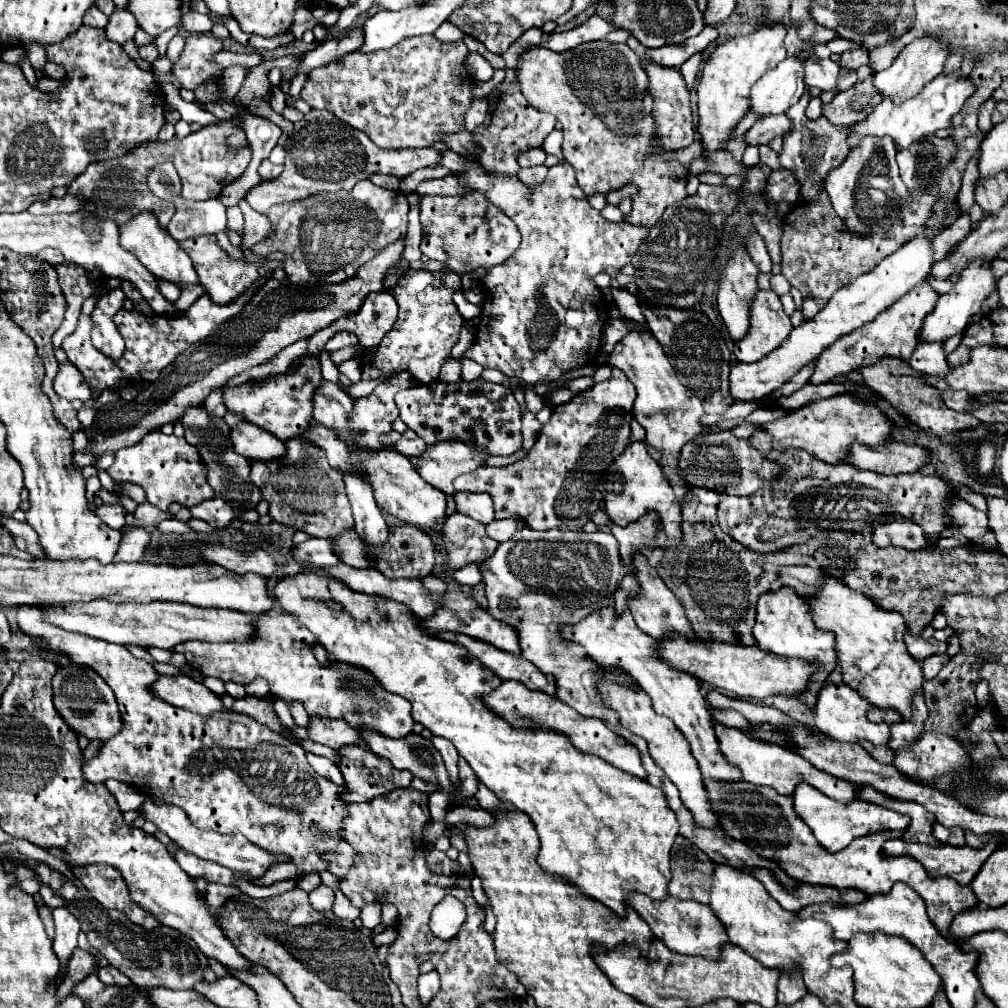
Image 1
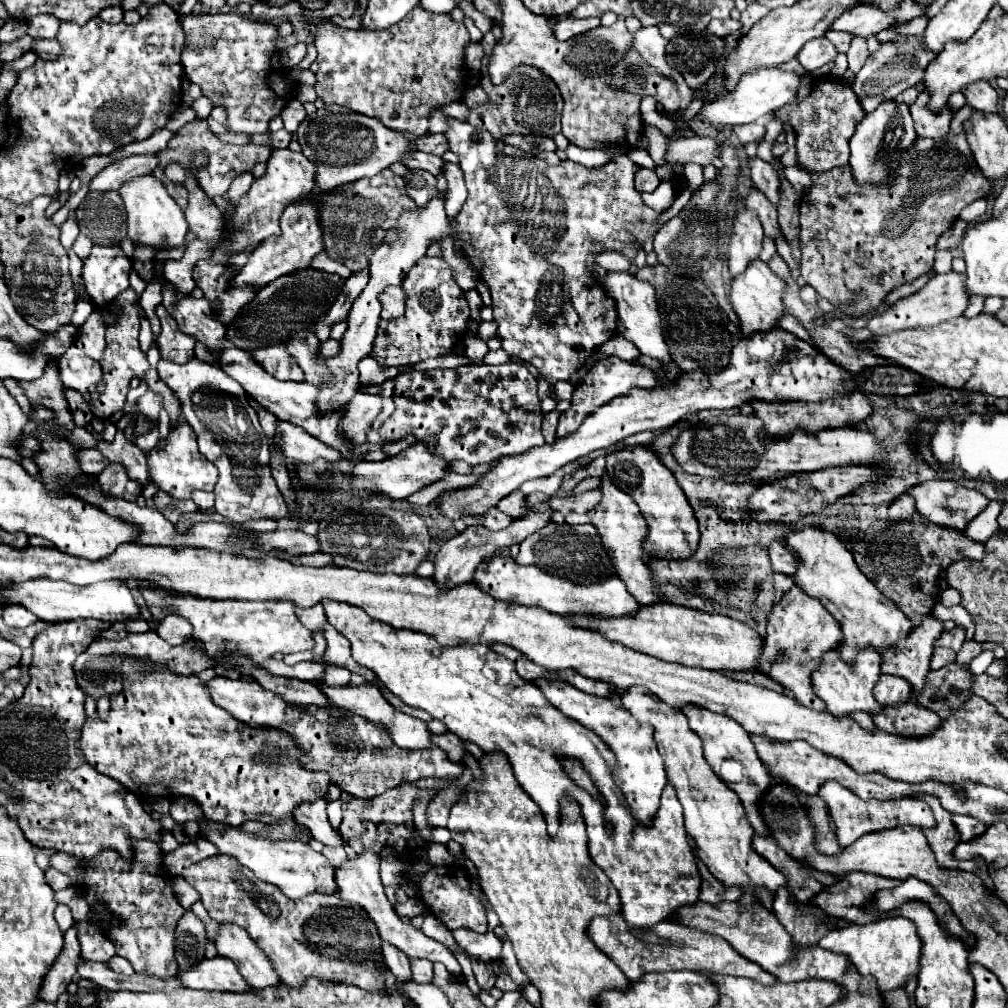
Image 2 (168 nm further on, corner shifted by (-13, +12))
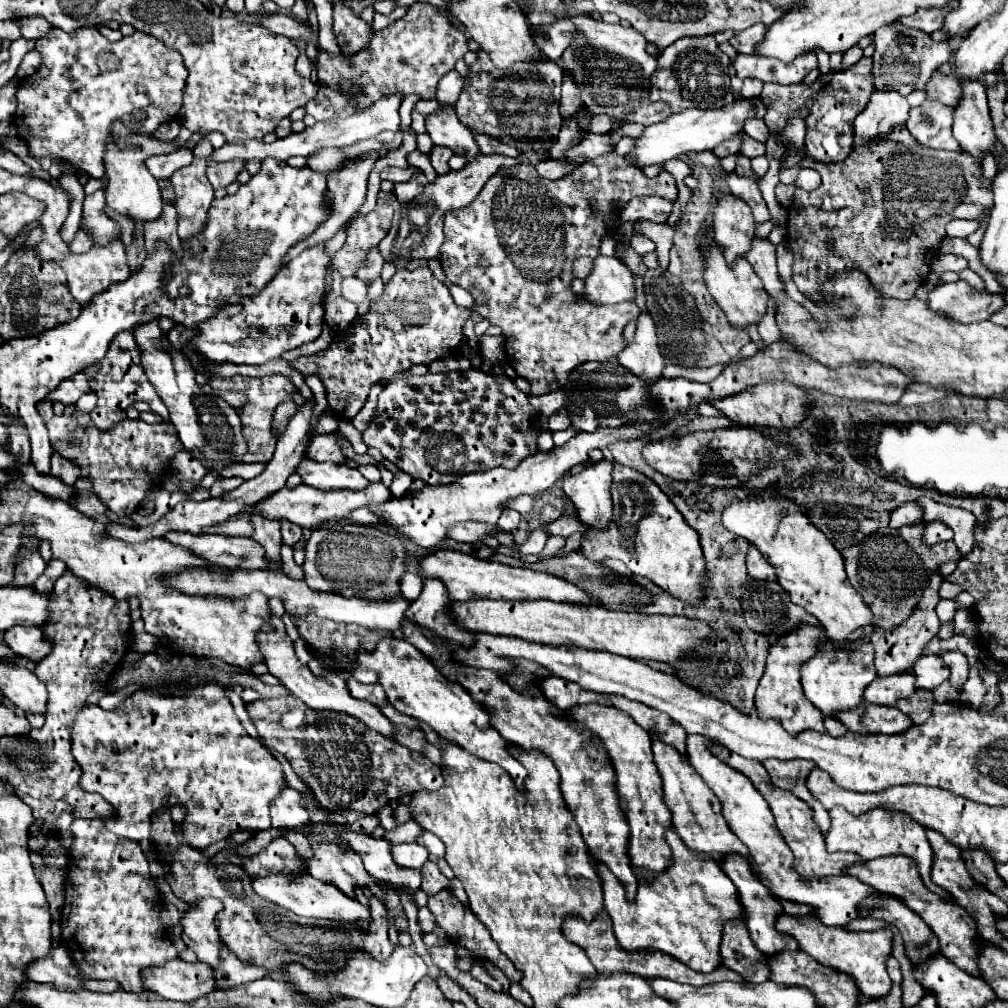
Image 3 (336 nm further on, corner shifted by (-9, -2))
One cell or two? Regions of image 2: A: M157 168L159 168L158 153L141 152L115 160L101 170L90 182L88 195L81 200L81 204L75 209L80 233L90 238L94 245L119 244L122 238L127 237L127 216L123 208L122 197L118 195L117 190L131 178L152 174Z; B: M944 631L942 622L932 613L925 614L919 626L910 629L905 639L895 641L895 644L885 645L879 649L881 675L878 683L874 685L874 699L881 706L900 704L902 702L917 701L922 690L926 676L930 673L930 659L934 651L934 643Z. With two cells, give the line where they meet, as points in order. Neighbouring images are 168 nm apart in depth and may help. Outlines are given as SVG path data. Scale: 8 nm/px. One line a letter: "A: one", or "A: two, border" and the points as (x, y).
A: two, border (89, 190), (111, 189), (116, 191)
B: two, border (881, 674), (898, 675), (905, 679), (910, 684), (911, 698)

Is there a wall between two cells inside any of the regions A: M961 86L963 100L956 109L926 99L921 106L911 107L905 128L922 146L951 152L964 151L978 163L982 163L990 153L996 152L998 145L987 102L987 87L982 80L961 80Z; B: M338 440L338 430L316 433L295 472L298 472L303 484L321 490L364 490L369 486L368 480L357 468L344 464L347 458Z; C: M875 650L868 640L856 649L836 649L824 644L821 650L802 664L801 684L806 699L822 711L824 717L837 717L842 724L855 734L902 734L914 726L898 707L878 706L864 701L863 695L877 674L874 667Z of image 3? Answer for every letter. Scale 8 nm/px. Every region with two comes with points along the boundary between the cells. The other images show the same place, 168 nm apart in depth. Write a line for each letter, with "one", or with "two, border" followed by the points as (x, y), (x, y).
A: two, border (954, 108), (951, 129), (960, 150)
B: two, border (304, 456), (315, 461), (331, 461), (343, 464)
C: two, border (863, 700), (859, 705), (851, 709), (842, 710), (835, 715)

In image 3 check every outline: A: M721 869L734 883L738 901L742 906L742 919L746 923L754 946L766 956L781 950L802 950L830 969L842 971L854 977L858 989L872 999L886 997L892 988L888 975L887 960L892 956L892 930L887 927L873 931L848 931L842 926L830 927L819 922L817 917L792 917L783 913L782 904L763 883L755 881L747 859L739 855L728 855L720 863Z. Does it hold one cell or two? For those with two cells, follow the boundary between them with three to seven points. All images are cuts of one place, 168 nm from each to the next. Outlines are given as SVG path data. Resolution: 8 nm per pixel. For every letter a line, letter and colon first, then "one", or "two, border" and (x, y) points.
A: two, border (783, 913), (775, 921), (775, 927), (783, 933), (788, 933), (799, 948)

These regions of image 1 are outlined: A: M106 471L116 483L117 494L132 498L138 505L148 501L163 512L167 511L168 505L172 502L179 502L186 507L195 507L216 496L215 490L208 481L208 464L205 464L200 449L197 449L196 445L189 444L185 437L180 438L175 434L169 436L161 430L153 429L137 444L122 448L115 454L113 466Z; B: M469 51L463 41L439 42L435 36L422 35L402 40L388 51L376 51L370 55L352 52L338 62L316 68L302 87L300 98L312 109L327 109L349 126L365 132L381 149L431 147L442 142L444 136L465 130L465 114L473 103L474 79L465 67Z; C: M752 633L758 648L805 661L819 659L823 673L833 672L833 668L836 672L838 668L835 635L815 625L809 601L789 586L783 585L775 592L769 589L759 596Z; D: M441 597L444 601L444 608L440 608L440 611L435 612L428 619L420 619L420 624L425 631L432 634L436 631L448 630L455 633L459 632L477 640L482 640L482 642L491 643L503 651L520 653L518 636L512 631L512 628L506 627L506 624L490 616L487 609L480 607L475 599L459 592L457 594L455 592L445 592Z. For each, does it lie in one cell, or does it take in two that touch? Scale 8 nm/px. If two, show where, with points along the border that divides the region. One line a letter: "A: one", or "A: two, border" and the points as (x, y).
A: two, border (116, 483), (129, 482), (139, 486), (144, 492), (146, 500)
B: one
C: one
D: one

